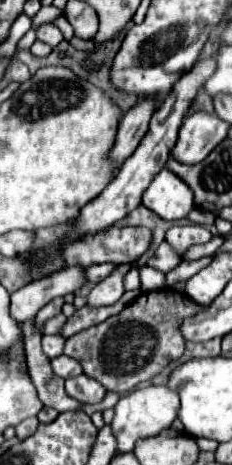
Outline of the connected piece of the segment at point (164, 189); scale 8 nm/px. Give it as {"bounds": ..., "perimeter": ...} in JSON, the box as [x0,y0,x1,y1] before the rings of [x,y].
{"bounds":[142,168,194,220],"perimeter":[[[162,168],[142,196],[142,204],[164,220],[182,220],[194,208],[192,190],[168,168]]]}

